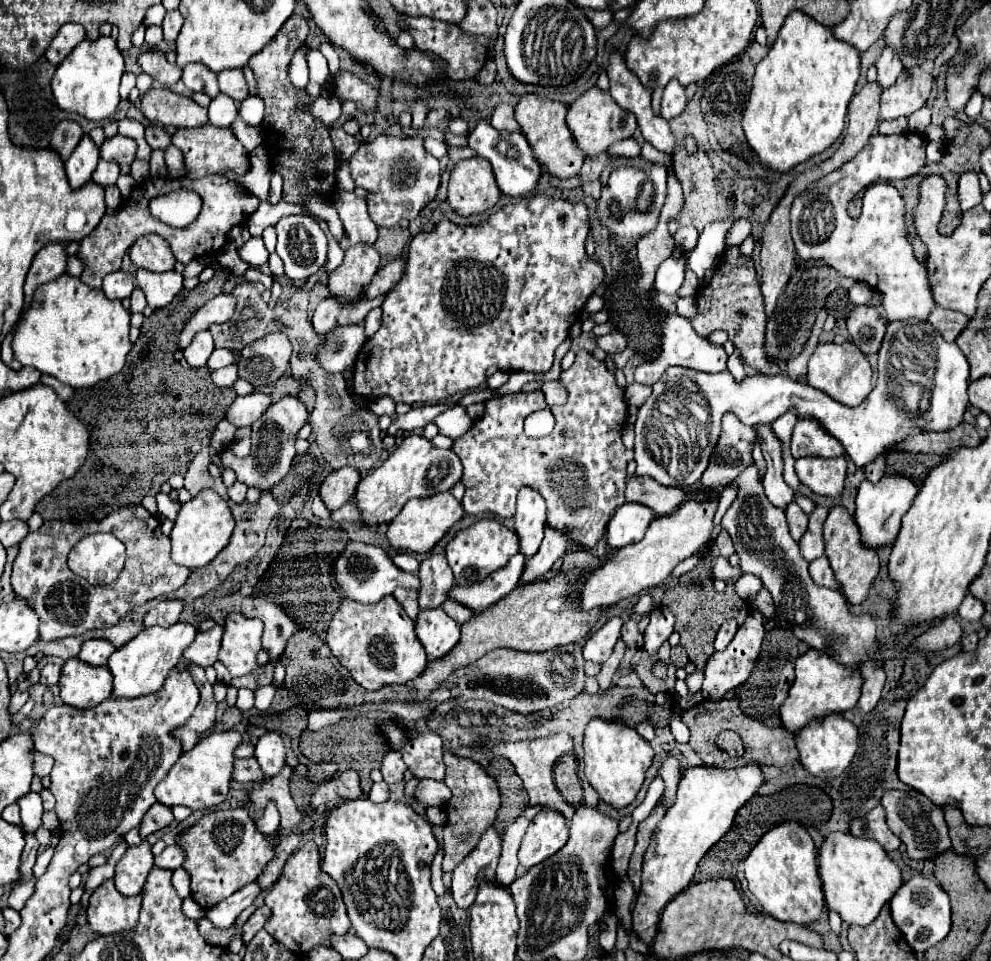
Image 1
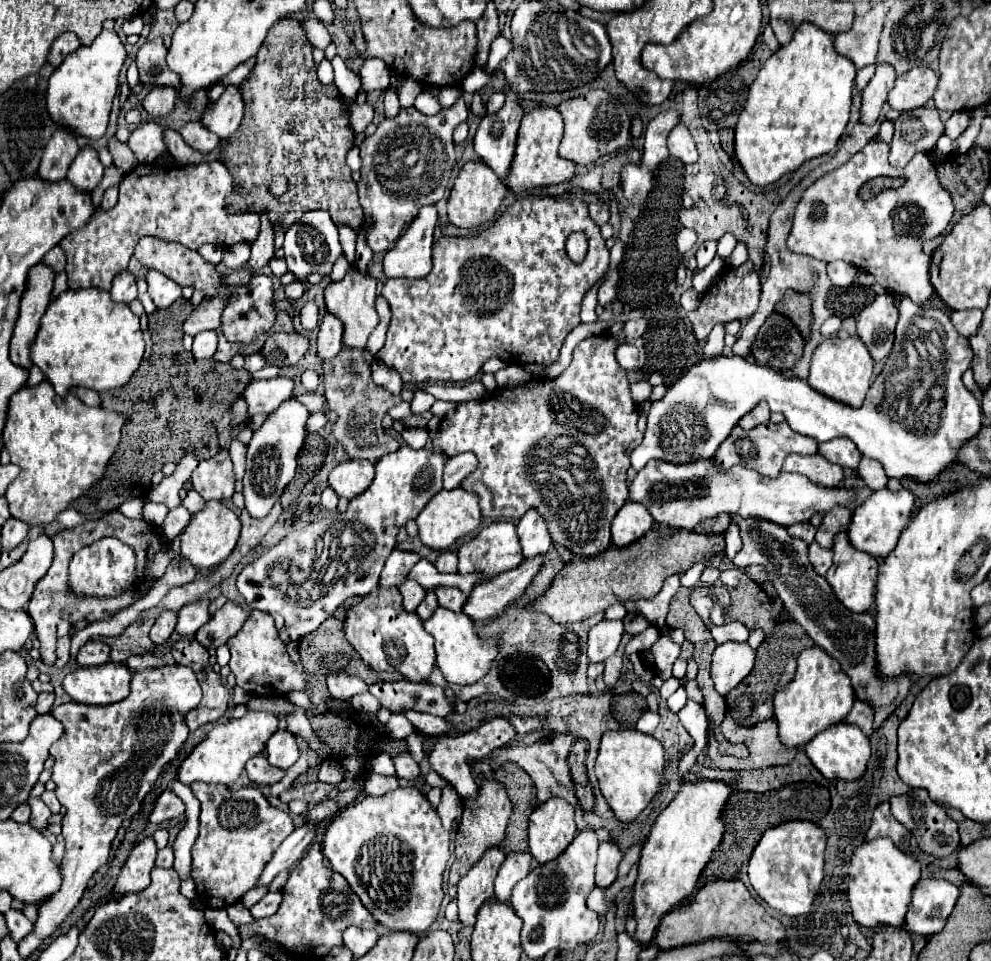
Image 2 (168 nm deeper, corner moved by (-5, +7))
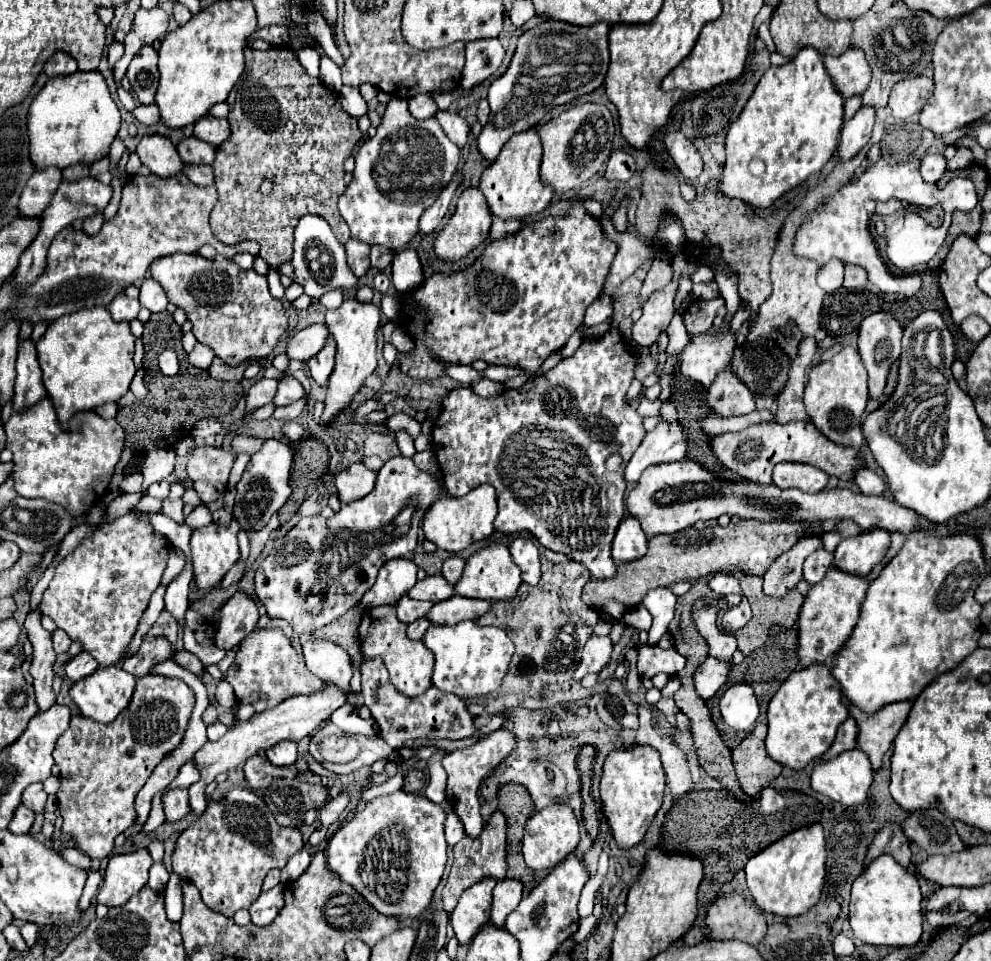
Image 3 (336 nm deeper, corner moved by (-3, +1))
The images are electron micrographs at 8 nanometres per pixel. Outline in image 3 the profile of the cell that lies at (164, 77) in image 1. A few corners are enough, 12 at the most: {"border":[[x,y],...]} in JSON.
{"border":[[144,46],[128,66],[132,94],[154,104],[158,52]]}

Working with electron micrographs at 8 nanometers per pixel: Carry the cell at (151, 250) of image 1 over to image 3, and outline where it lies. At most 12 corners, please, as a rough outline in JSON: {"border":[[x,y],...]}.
{"border":[[200,254],[150,276],[198,342],[236,366],[288,328],[266,276]]}

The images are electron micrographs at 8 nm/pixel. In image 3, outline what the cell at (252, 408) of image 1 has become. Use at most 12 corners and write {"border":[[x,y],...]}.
{"border":[[294,376],[280,380],[274,406],[286,406],[306,392]]}

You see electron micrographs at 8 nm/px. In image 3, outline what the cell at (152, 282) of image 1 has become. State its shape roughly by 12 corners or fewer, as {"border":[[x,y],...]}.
{"border":[[146,278],[140,286],[140,304],[150,312],[164,312],[164,288]]}

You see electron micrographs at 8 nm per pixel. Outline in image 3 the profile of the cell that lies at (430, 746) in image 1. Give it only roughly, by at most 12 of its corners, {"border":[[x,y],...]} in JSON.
{"border":[[500,728],[444,754],[446,800],[476,838],[480,782],[516,748]]}

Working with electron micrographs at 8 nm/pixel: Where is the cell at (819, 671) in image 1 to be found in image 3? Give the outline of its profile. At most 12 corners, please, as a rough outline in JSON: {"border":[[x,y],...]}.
{"border":[[824,664],[794,670],[768,704],[768,754],[804,768],[848,718]]}

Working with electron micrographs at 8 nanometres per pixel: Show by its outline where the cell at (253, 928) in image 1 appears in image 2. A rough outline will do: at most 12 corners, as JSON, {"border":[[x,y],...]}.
{"border":[[268,892],[250,908],[254,918],[276,914],[282,894]]}

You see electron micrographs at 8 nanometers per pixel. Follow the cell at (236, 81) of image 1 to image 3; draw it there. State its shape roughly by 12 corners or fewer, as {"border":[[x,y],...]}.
{"border":[[202,116],[194,136],[220,146],[230,136],[226,118]]}

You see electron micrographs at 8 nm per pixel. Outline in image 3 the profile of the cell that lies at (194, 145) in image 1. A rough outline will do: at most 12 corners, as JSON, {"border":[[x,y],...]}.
{"border":[[194,136],[182,138],[186,164],[210,164],[216,148]]}

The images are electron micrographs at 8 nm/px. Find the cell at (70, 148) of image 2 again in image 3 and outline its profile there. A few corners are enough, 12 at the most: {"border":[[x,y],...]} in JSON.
{"border":[[60,168],[36,170],[18,208],[38,216],[62,182]]}

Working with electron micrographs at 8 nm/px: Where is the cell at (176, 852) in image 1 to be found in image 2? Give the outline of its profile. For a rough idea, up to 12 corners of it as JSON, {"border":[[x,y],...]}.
{"border":[[168,846],[158,850],[156,866],[172,868],[174,854]]}

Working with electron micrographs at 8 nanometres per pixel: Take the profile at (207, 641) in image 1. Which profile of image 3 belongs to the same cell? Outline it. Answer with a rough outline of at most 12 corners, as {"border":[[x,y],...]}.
{"border":[[236,592],[220,610],[214,644],[234,648],[258,622],[258,608]]}

